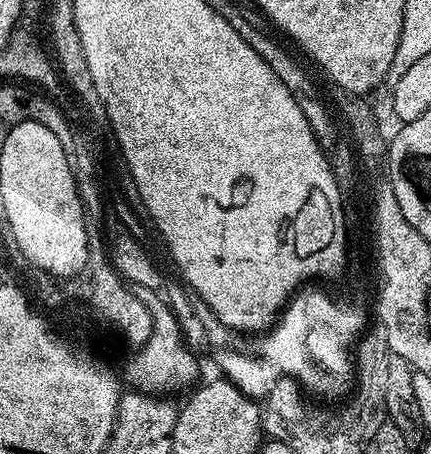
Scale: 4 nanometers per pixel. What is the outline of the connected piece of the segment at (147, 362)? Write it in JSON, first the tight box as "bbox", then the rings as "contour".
{"bbox":[124,284,198,394],"contour":[[[130,284],[129,287],[132,294],[136,294],[137,300],[148,306],[148,314],[152,314],[152,348],[155,348],[158,353],[155,356],[145,356],[145,351],[142,350],[133,353],[134,357],[126,364],[126,376],[124,372],[125,387],[147,394],[174,394],[170,392],[178,392],[186,387],[189,389],[198,376],[198,360],[186,341],[179,338],[182,335],[181,328],[174,317],[173,310],[166,304],[163,293],[136,284]]]}

